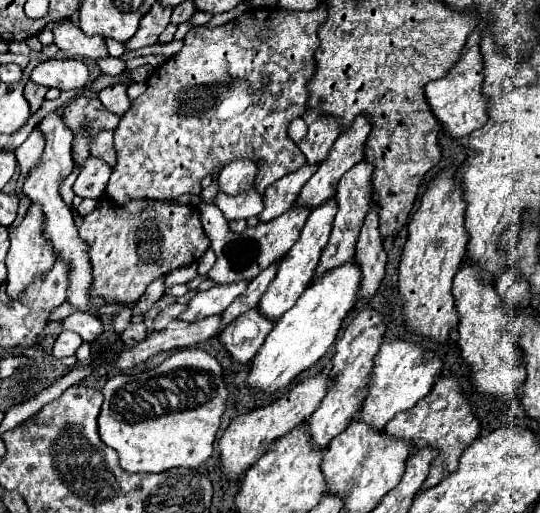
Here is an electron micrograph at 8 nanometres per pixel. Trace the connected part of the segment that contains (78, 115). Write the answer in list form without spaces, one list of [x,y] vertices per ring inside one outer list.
[[[75,97],[63,111],[63,123],[73,133],[73,161],[83,165],[91,155],[89,145],[99,131],[113,131],[119,123],[119,115],[113,115],[99,103],[99,99]]]

